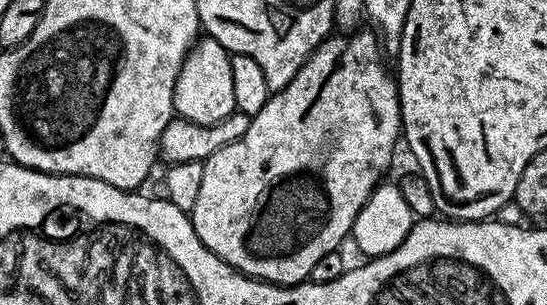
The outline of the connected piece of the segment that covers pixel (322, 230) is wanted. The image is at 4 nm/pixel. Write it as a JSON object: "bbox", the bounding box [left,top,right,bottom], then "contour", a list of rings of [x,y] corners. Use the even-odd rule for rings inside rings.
{"bbox":[191,29,403,286],"contour":[[[372,29],[369,30],[361,30],[350,38],[326,38],[309,55],[309,59],[303,64],[303,68],[299,68],[299,72],[293,77],[291,84],[287,84],[287,88],[270,93],[267,104],[263,104],[261,111],[250,117],[247,132],[243,132],[240,140],[219,148],[219,152],[205,159],[203,181],[199,187],[199,196],[195,200],[195,208],[191,212],[193,227],[206,248],[241,273],[251,278],[260,278],[262,282],[274,282],[277,286],[300,286],[308,279],[311,268],[315,268],[315,264],[323,260],[323,256],[338,249],[342,245],[340,242],[350,237],[357,213],[361,211],[363,204],[367,204],[373,189],[380,186],[388,175],[385,173],[393,162],[393,149],[397,146],[397,138],[399,142],[403,134],[401,97],[397,95],[396,77],[391,73],[390,67],[389,70],[385,67],[382,43],[378,35]]]}

